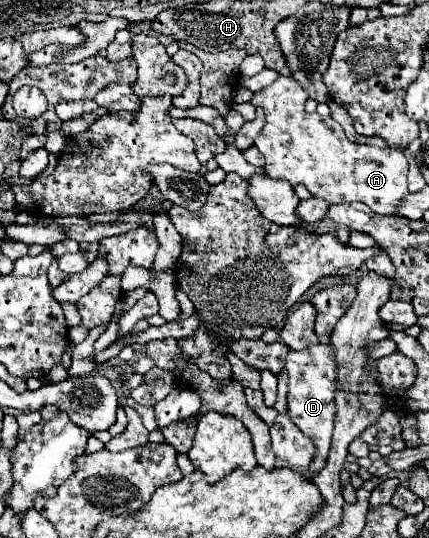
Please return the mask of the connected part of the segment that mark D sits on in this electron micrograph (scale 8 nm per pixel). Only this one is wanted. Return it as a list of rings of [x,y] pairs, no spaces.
[[[312,345],[302,351],[288,351],[286,355],[288,371],[288,411],[292,421],[314,441],[316,457],[310,465],[310,473],[318,473],[328,457],[332,439],[332,419],[334,419],[334,389],[336,389],[336,361],[330,345]]]

